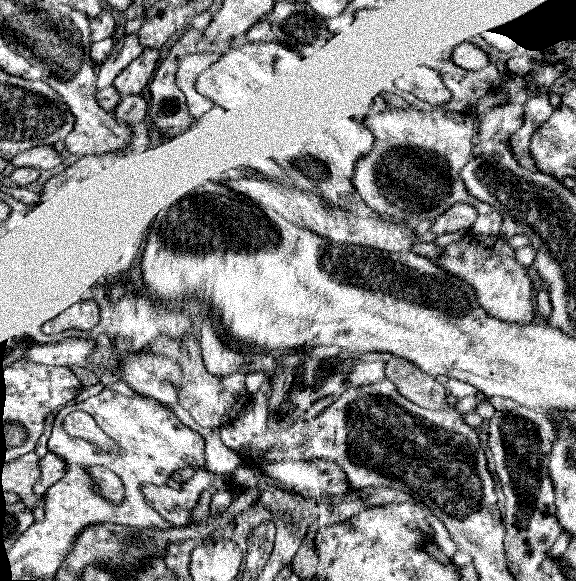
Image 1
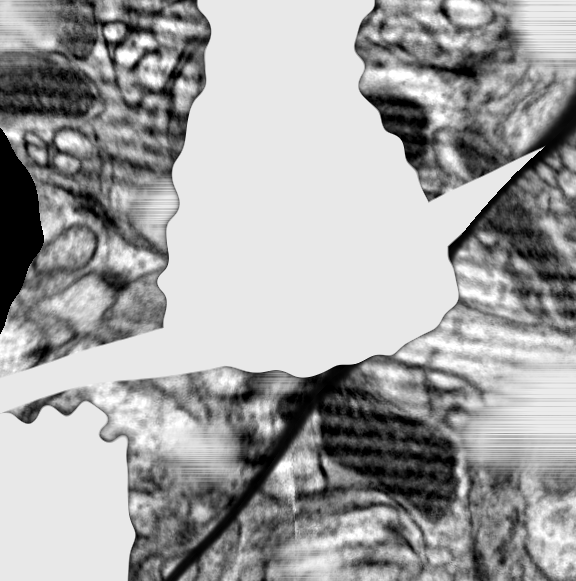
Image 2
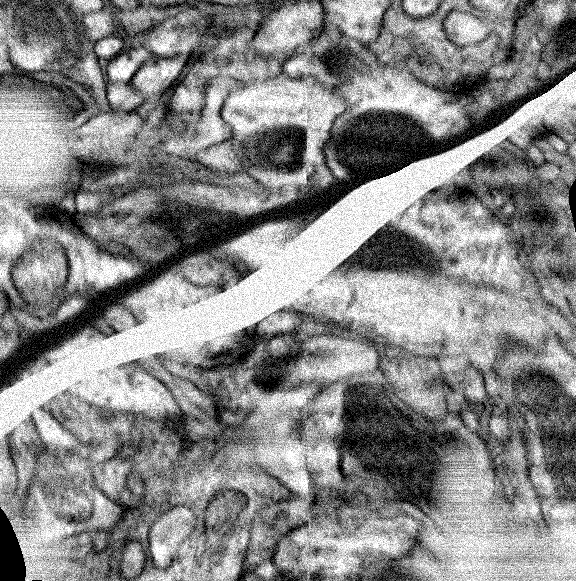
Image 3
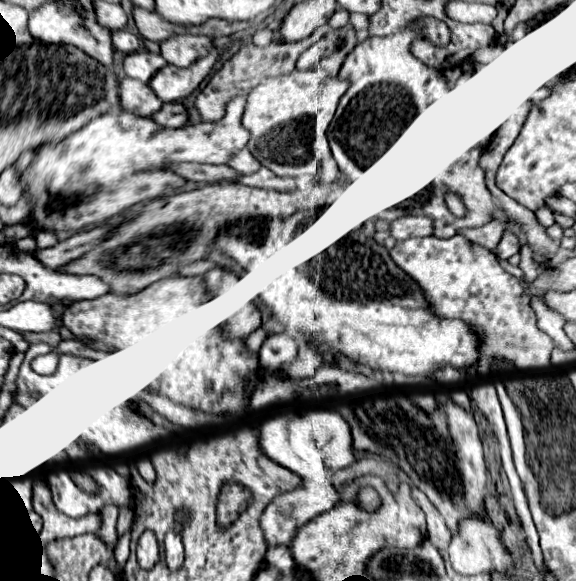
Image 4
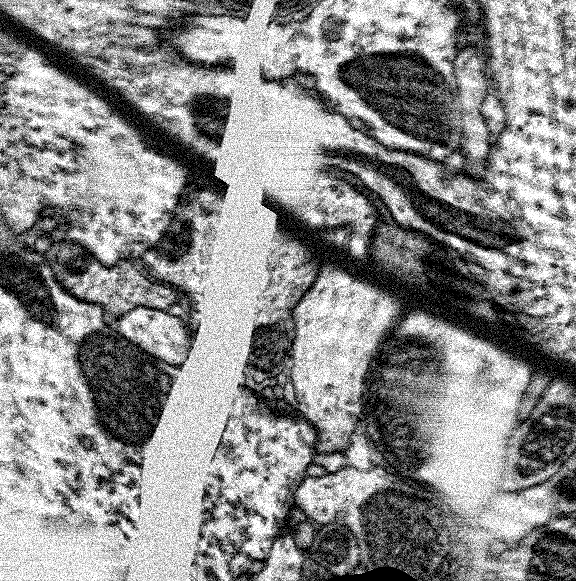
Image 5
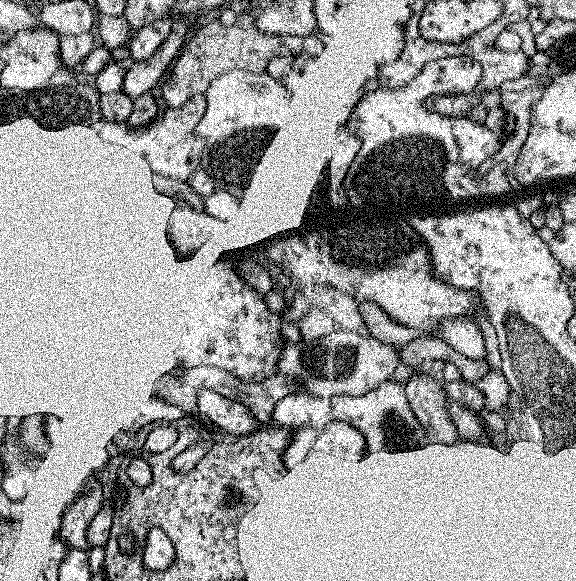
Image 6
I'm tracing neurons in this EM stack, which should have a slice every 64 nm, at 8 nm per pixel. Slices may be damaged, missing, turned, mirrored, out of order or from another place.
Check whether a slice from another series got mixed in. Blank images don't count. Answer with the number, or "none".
5

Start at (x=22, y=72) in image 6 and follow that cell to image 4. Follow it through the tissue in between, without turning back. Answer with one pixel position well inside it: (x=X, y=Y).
(x=59, y=6)

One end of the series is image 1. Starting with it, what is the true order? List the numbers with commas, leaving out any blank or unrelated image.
1, 2, 3, 4, 6

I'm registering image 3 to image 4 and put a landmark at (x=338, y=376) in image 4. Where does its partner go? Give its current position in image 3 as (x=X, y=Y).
(x=329, y=342)

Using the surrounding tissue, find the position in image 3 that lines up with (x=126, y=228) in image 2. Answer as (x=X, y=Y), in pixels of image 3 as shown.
(x=97, y=232)

